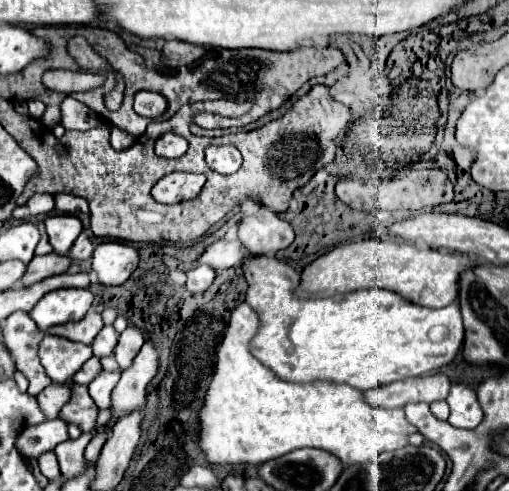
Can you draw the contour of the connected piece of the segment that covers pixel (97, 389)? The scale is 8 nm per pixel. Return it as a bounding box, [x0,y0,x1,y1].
[89,370,121,408]

